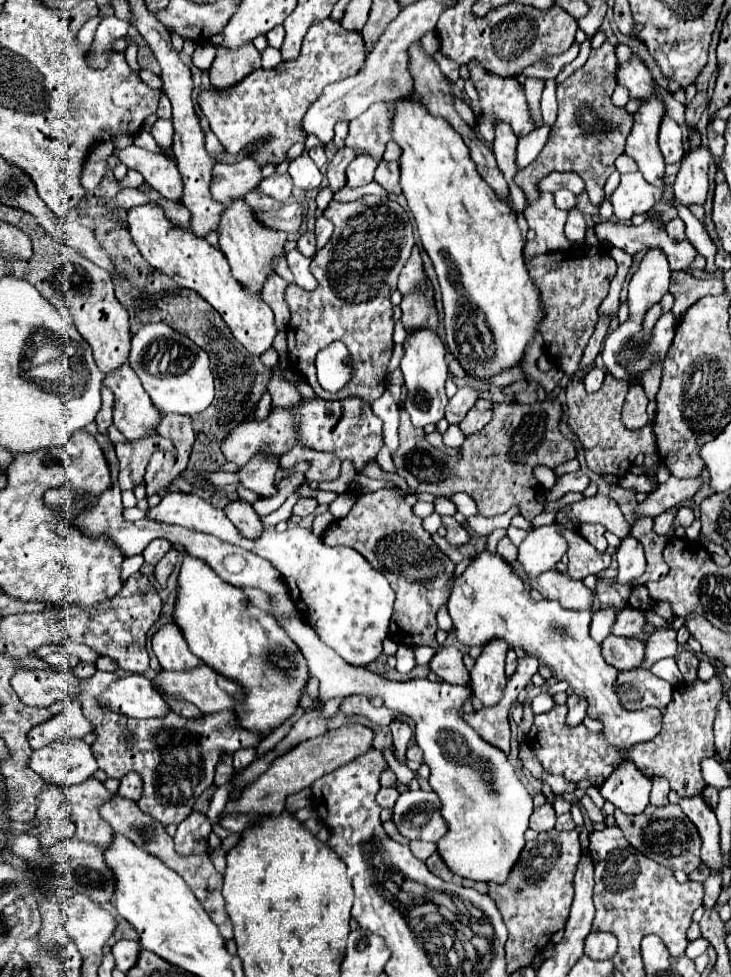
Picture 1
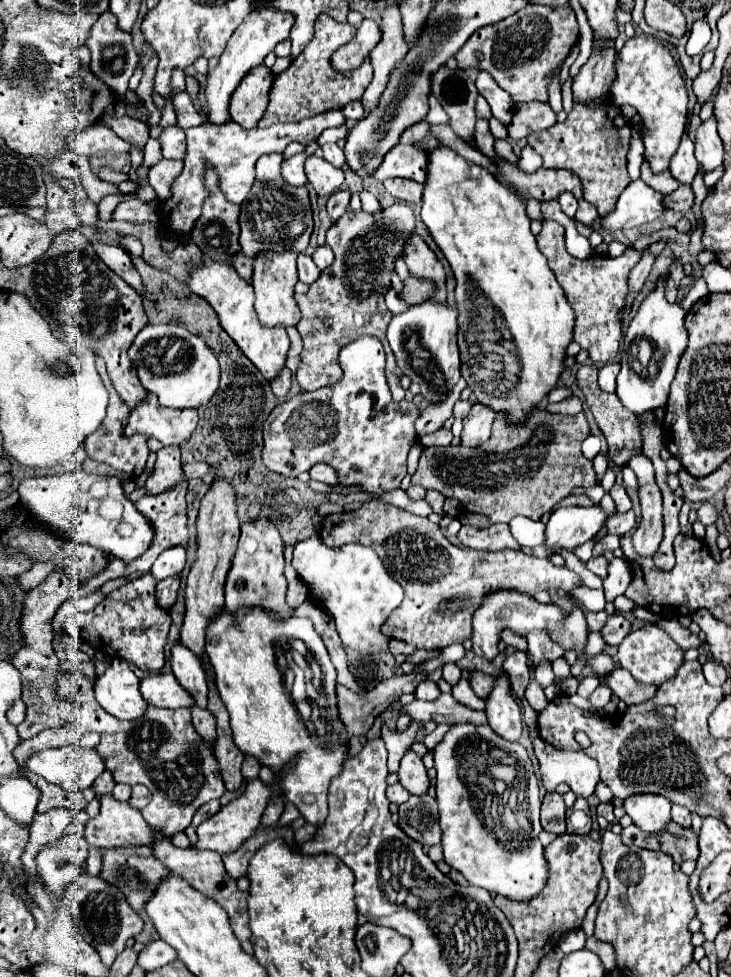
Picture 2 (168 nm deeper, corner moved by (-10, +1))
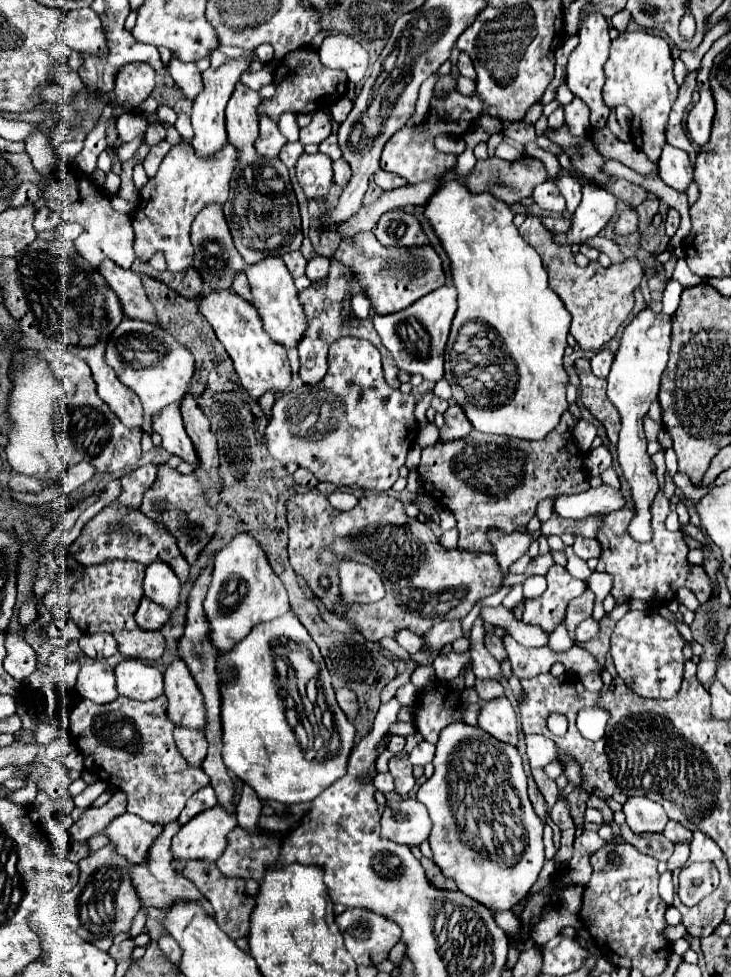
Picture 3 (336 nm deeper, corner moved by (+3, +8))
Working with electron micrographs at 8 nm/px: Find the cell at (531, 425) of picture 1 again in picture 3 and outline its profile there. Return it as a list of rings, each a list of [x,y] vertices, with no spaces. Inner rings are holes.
[[[565,411],[561,423],[539,441],[471,431],[465,439],[439,441],[423,447],[417,473],[423,481],[425,493],[455,515],[459,549],[477,553],[493,551],[485,535],[489,527],[499,527],[505,533],[511,533],[519,525],[527,525],[541,499],[555,499],[559,495],[583,493],[589,489],[583,461],[585,455],[573,441],[575,423],[575,417]]]

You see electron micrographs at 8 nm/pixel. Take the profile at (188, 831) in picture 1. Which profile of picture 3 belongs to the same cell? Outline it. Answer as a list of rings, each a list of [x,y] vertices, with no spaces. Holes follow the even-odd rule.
[[[207,785],[207,787],[203,787],[203,789],[199,789],[195,795],[191,795],[191,799],[187,801],[187,805],[185,805],[183,813],[179,815],[177,823],[179,823],[179,825],[185,825],[185,823],[187,823],[189,819],[193,819],[197,813],[201,813],[201,811],[213,807],[213,805],[217,805],[217,797],[215,797],[211,785]]]

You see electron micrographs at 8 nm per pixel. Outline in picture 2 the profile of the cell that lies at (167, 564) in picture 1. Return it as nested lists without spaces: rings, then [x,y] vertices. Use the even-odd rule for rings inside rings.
[[[162,580],[156,588],[158,606],[164,610],[170,610],[178,598],[178,588],[180,588],[180,580]]]

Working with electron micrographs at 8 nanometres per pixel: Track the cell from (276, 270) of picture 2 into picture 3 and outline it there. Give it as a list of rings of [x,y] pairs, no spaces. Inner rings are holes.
[[[265,257],[263,263],[249,265],[245,269],[245,275],[249,279],[251,295],[253,295],[253,305],[257,307],[257,313],[263,321],[263,331],[277,343],[289,347],[297,347],[299,339],[305,333],[305,317],[303,317],[303,307],[297,301],[297,289],[293,285],[293,277],[287,271],[285,263],[281,257]]]

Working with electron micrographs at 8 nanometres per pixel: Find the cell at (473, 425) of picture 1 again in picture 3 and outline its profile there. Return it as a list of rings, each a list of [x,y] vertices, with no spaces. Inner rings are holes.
[[[453,403],[445,411],[445,425],[441,427],[441,441],[453,441],[459,437],[467,437],[471,433],[471,423],[467,421],[463,407]]]

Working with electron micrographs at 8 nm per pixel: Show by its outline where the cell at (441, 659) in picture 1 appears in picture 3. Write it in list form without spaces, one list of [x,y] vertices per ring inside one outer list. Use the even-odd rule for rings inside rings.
[[[477,679],[473,689],[477,691],[479,699],[483,701],[489,701],[489,699],[495,699],[495,697],[501,697],[503,695],[503,687],[499,685],[499,681],[487,681],[487,679]]]

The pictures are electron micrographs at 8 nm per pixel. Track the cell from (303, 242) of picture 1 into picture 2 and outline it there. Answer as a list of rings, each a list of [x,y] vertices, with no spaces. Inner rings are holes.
[[[318,246],[312,258],[314,258],[314,264],[316,264],[320,270],[326,270],[326,268],[332,266],[332,262],[334,262],[332,250],[330,250],[328,246]]]

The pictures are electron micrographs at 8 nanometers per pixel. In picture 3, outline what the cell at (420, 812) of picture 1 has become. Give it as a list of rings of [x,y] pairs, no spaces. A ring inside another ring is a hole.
[[[413,797],[389,801],[381,817],[381,835],[403,845],[421,845],[431,831],[431,821],[423,803]]]

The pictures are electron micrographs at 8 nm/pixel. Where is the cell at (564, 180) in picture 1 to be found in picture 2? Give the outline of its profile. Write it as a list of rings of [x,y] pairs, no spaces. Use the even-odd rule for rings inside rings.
[[[494,158],[494,164],[498,166],[496,180],[504,186],[510,186],[516,190],[522,200],[538,200],[548,202],[560,196],[560,192],[572,192],[576,198],[582,198],[582,184],[580,178],[570,170],[548,170],[540,168],[534,174],[522,172],[518,166],[512,166],[500,158]]]

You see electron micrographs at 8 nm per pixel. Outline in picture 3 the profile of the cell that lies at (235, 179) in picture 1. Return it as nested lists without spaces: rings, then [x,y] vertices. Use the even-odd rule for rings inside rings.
[[[263,117],[261,125],[259,125],[259,137],[255,141],[255,149],[259,155],[271,159],[277,157],[281,147],[285,145],[285,137],[279,133],[279,127],[275,121]]]

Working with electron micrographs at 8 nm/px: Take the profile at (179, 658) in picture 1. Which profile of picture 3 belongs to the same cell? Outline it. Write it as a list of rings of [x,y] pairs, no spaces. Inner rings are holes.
[[[183,659],[169,663],[165,671],[165,697],[169,699],[169,717],[177,727],[205,727],[203,697]]]

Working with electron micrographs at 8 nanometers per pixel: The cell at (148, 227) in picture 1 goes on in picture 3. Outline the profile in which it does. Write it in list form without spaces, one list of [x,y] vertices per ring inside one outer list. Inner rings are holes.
[[[209,287],[209,291],[199,295],[195,303],[199,311],[205,315],[205,319],[211,323],[217,339],[227,349],[229,357],[233,359],[241,385],[249,391],[253,399],[259,399],[269,389],[275,389],[277,393],[287,389],[291,381],[291,367],[287,353],[283,345],[271,341],[271,337],[267,337],[267,333],[261,329],[261,319],[249,301],[239,297],[233,289],[217,291]]]

